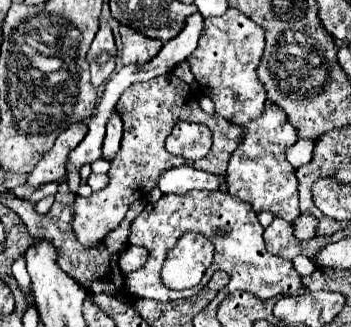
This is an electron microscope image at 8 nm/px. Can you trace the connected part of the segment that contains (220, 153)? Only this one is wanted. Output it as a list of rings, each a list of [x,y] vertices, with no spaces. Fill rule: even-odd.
[[[173,72],[161,74],[159,78],[153,78],[151,82],[137,82],[131,88],[127,88],[119,102],[117,102],[119,116],[123,118],[123,140],[121,140],[121,150],[117,158],[111,162],[109,170],[109,184],[103,190],[93,192],[89,198],[77,196],[75,198],[75,236],[83,246],[95,246],[97,242],[103,240],[111,230],[119,226],[123,220],[127,208],[136,200],[145,198],[155,186],[159,174],[163,170],[181,166],[181,164],[191,164],[193,168],[213,172],[213,174],[223,174],[227,170],[227,162],[231,152],[237,148],[243,136],[243,128],[227,122],[225,118],[219,118],[219,114],[208,114],[199,108],[198,101],[191,96],[191,90],[185,82],[181,82]],[[179,121],[206,124],[213,132],[213,146],[209,154],[203,160],[197,160],[197,166],[185,158],[173,156],[165,150],[165,138],[171,134],[173,126]]]

